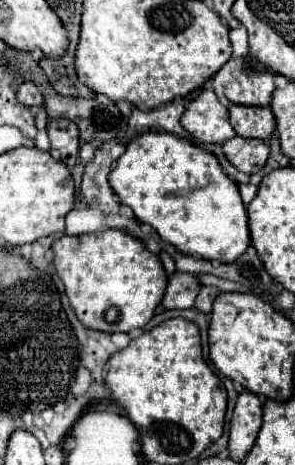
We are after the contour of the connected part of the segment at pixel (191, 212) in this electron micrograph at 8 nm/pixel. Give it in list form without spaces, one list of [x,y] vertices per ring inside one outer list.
[[[142,133],[128,143],[124,155],[110,171],[110,185],[120,197],[120,203],[128,205],[136,219],[152,225],[158,235],[188,255],[202,255],[208,261],[232,263],[250,245],[248,215],[242,205],[238,185],[232,183],[220,169],[218,159],[202,147],[190,145],[188,139],[174,137],[170,133]]]

